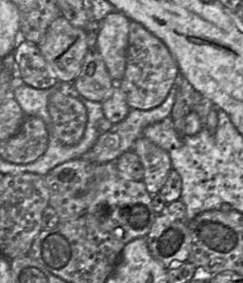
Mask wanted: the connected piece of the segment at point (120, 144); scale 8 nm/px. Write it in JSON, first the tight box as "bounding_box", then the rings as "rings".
{"bounding_box":[80,84,176,164],"rings":[[[175,84],[166,100],[150,110],[130,109],[119,123],[101,134],[90,150],[80,158],[94,164],[115,162],[122,154],[131,149],[134,141],[143,135],[144,129],[154,123],[170,117],[176,99]]]}

